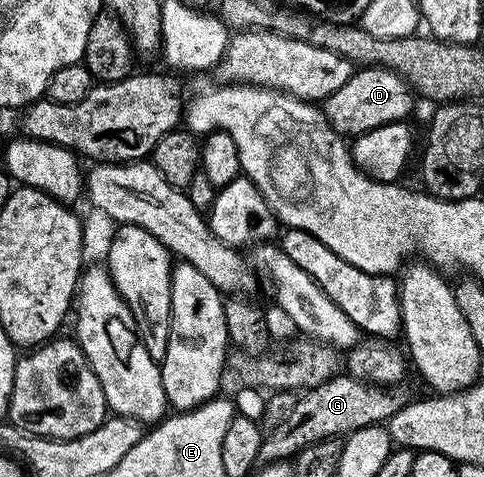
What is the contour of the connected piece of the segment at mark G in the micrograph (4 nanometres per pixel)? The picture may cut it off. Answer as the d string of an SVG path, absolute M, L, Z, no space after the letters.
M337 375L320 386L314 386L298 396L297 407L294 408L291 417L279 423L278 427L271 429L265 436L260 461L288 461L306 447L325 441L327 437L339 438L351 433L353 429L387 422L389 417L396 414L410 400L409 394L392 393L396 392L391 388L370 385L367 381L357 381L351 375Z

